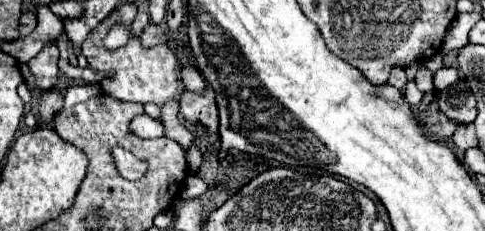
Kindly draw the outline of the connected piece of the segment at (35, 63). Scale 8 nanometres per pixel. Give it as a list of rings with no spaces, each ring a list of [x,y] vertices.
[[[50,43],[34,59],[30,59],[26,65],[34,73],[40,87],[54,89],[58,83],[58,75],[60,75],[60,69],[56,63],[58,63],[58,47],[54,43]]]

